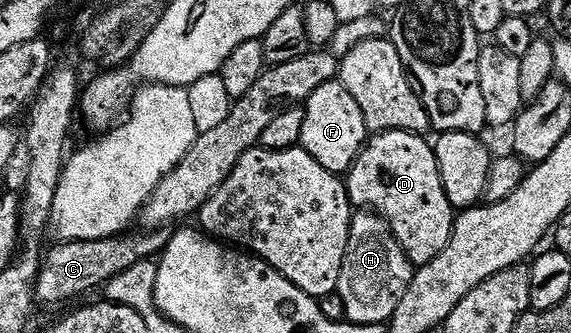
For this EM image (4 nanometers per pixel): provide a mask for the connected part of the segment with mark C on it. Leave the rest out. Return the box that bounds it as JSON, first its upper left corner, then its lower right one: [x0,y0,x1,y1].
[35,232,168,306]

